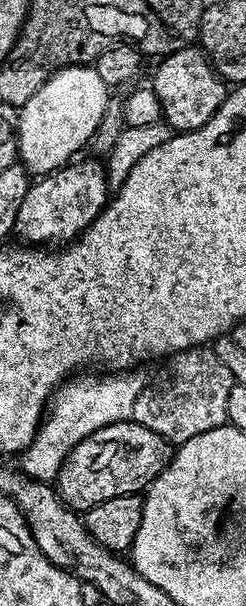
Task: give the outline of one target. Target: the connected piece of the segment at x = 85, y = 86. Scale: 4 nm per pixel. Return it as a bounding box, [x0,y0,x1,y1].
[17,64,108,178]

